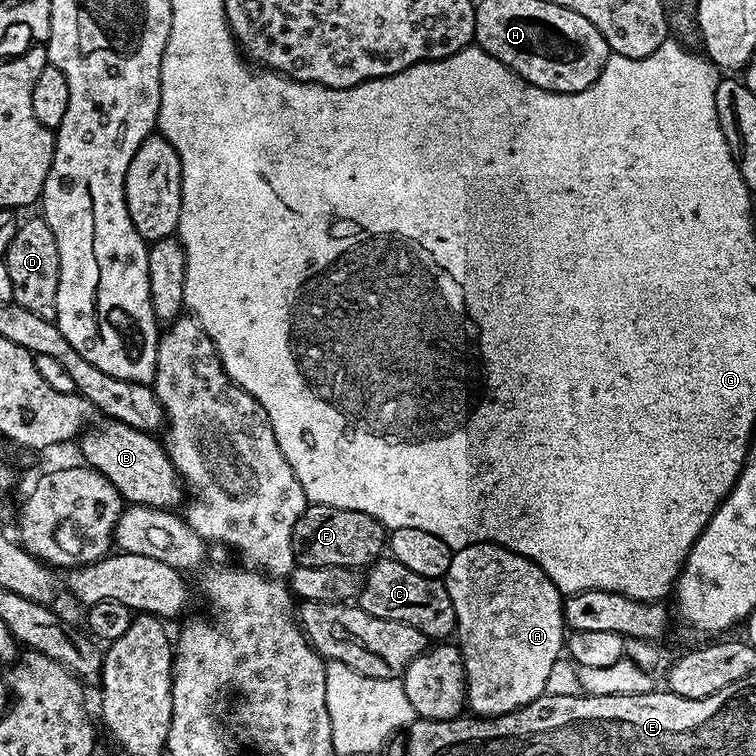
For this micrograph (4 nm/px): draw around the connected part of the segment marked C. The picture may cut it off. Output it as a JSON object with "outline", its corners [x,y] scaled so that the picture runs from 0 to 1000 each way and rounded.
{"outline":[[[517,738],[496,741],[480,758],[474,802],[484,812],[495,812],[495,817],[537,823],[537,828],[548,828],[548,833],[553,833],[571,849],[586,848],[603,836],[601,796],[595,796],[593,776],[586,766],[558,765],[558,759],[537,754],[532,743]]]}

